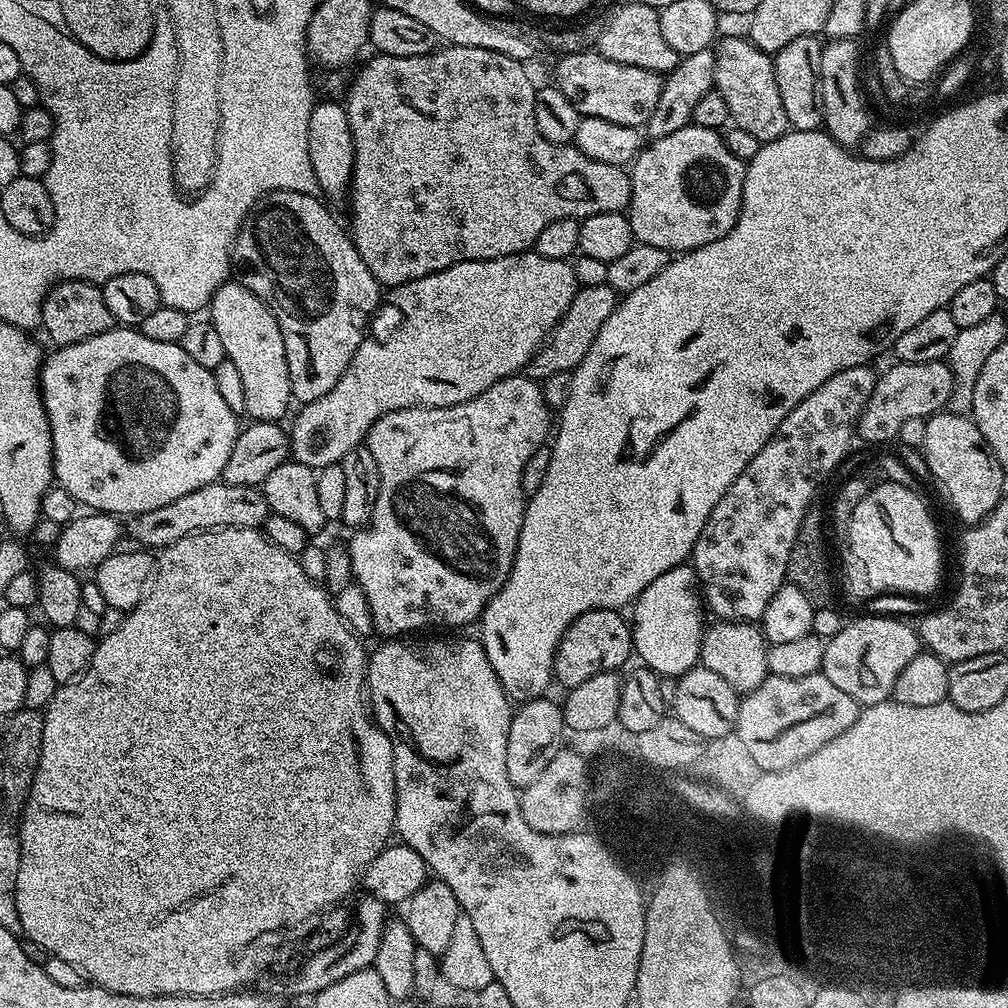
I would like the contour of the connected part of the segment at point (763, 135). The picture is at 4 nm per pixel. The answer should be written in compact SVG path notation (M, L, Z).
M740 36L721 39L715 45L715 91L726 98L726 106L730 106L730 120L735 127L754 134L754 138L761 142L776 140L789 131L789 127L786 110L782 110L782 98L778 95L778 82L774 82L773 57L754 47L751 40Z

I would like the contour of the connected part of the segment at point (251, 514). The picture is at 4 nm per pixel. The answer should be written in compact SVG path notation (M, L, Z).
M217 482L190 490L190 494L182 494L182 498L174 498L174 502L158 506L158 510L146 510L140 516L131 517L127 521L126 532L145 549L163 550L196 532L215 532L222 528L259 529L269 515L268 503L259 487L230 486Z

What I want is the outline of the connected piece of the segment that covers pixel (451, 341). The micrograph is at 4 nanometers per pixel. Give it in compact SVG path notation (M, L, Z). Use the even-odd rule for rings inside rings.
M535 250L516 252L513 256L503 256L493 260L467 260L461 264L451 264L446 270L435 272L426 278L418 278L414 282L406 282L396 288L387 289L387 303L389 300L392 304L400 304L400 312L404 315L404 321L401 322L400 329L389 340L364 339L358 346L358 350L354 354L348 369L342 374L342 378L338 378L334 390L330 390L330 394L322 394L322 398L303 405L299 409L301 412L297 414L292 428L290 427L291 459L295 463L305 464L305 466L313 470L319 470L331 464L339 464L341 458L346 454L350 454L350 450L359 448L365 443L368 431L372 429L374 422L378 422L378 418L382 418L394 410L402 410L403 408L449 408L455 404L478 398L478 394L490 390L490 386L494 386L494 382L504 380L508 376L515 376L521 370L527 369L533 354L548 339L553 326L563 318L564 311L570 306L570 302L574 302L577 291L578 285L569 261L542 258Z

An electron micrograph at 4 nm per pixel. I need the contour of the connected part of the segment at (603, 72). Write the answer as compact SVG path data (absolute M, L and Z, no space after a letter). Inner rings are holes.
M589 50L586 52L570 52L559 57L560 60L556 64L556 80L555 87L562 90L562 94L566 94L566 98L570 98L570 102L574 102L574 106L579 110L581 116L597 116L598 118L606 118L606 122L618 122L618 126L634 126L640 128L647 125L650 114L654 114L654 105L658 103L658 98L662 95L662 86L664 85L664 76L654 70L642 70L642 66L622 66L622 62L610 62L610 58L606 58L598 51Z

